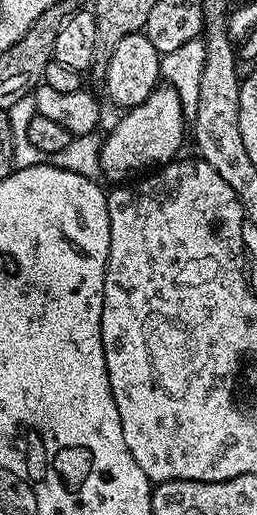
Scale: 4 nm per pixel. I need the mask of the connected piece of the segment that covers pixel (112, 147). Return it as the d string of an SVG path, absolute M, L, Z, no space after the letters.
M169 86L155 88L141 106L128 108L120 116L123 117L112 126L107 137L102 137L99 146L99 171L104 177L115 180L111 182L123 182L144 170L170 164L180 155L183 131L186 128L188 131L189 124L184 117L177 90Z

